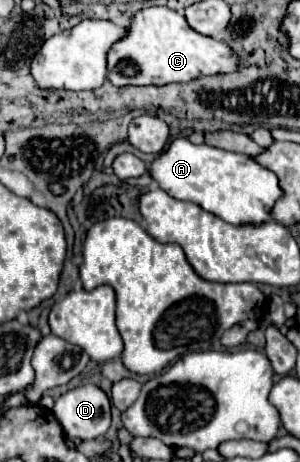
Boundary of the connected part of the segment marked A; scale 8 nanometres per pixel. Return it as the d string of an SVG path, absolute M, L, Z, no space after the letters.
M173 138L151 162L149 176L161 190L177 200L189 200L203 210L231 224L261 224L271 220L269 210L281 198L277 176L253 162L247 154L235 154L207 144L191 144L187 138Z

